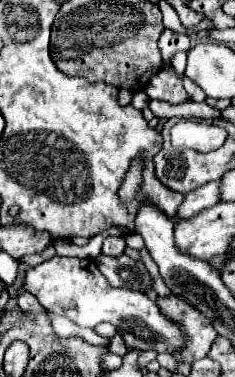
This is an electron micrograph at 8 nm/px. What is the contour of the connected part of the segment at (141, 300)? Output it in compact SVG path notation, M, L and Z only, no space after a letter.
M54 256L26 272L24 286L28 286L30 294L38 298L38 302L52 314L70 318L76 326L82 328L94 328L96 324L110 322L116 328L120 328L120 336L126 340L126 344L134 350L154 350L154 352L174 352L184 344L184 334L180 332L178 324L168 320L160 314L156 308L156 302L152 302L146 294L114 288L104 280L100 270L96 268L96 262L86 258L60 258Z

